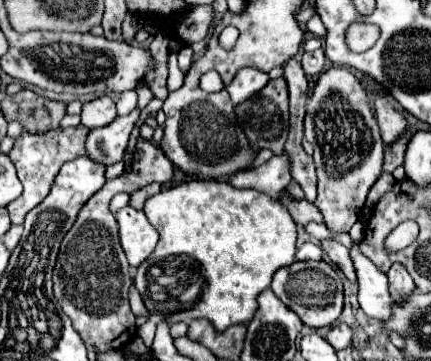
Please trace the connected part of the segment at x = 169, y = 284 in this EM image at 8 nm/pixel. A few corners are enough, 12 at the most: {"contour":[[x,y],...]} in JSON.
{"contour":[[187,180],[143,208],[135,288],[167,324],[247,324],[295,262],[289,210]]}

